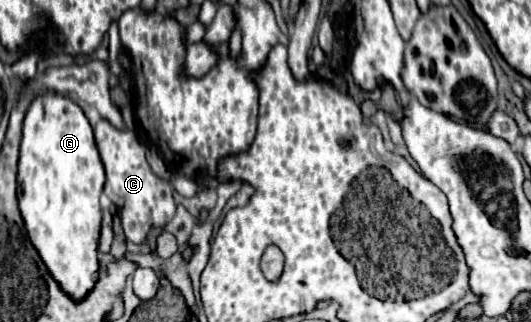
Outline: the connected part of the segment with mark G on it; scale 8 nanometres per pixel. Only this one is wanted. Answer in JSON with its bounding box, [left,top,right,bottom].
[18,92,104,300]

